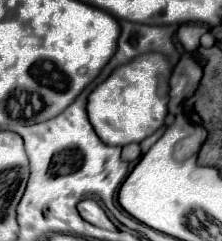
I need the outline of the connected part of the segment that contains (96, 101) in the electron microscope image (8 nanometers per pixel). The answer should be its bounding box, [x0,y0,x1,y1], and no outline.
[87,54,169,146]

